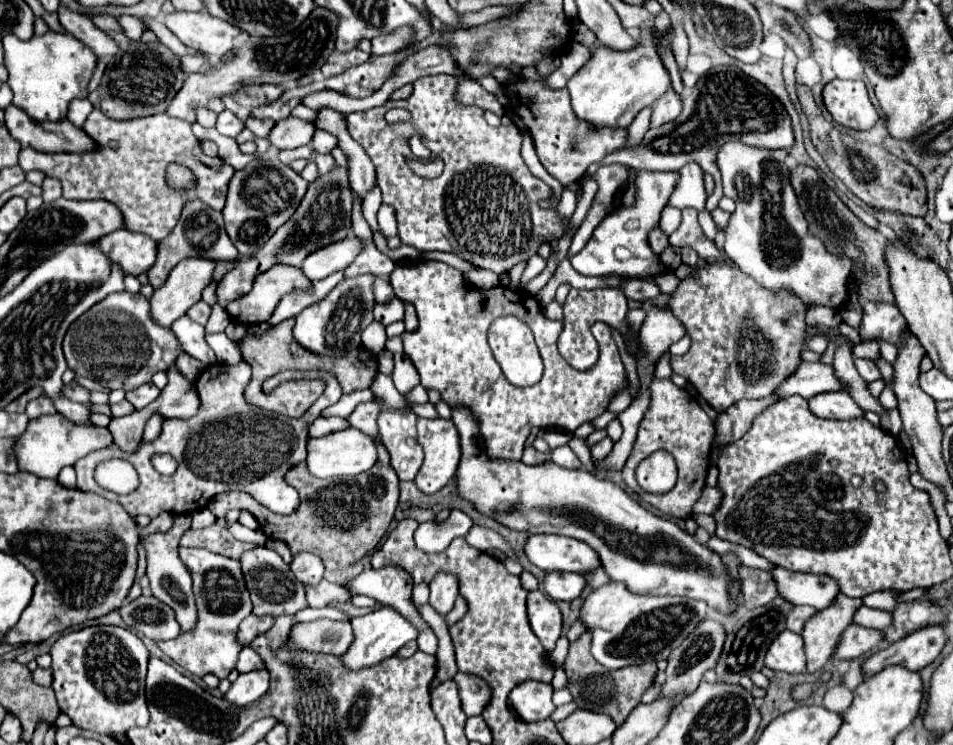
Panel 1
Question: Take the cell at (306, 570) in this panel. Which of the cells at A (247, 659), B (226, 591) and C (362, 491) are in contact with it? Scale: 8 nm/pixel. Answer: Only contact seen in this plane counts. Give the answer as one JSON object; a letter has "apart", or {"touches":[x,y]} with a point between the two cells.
{"A":"apart","B":"apart","C":{"touches":[315,555]}}

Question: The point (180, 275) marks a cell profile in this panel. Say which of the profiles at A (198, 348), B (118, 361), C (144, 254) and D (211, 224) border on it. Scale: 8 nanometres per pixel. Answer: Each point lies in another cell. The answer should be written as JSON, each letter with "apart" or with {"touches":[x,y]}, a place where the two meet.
{"A":{"touches":[177,320]},"B":{"touches":[152,319]},"C":"apart","D":{"touches":[179,262]}}

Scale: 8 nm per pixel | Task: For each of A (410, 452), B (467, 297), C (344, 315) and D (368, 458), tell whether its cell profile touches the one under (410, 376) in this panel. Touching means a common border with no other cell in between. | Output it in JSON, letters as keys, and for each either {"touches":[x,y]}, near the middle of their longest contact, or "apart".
{"A":{"touches":[395,385]},"B":{"touches":[413,365]},"C":"apart","D":"apart"}

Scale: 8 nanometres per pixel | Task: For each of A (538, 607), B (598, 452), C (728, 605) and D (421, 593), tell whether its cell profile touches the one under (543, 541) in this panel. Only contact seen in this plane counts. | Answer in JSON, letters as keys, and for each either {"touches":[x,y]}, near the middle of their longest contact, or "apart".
{"A":"apart","B":"apart","C":{"touches":[572,537]},"D":"apart"}

